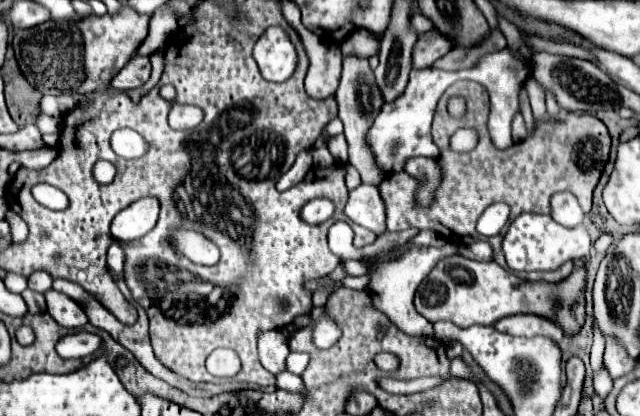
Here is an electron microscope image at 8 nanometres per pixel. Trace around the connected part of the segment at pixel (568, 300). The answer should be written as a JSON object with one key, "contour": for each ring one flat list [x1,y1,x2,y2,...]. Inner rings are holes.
{"contour":[[452,256,444,258,420,284,414,306,418,314,422,314,430,322,450,320,460,328,468,328,474,324,492,326,500,318,514,314,536,314,554,320,566,336,576,336,586,320,586,274,586,266,576,266,564,282,528,282,512,272,506,272,496,262,476,262,464,256]]}

